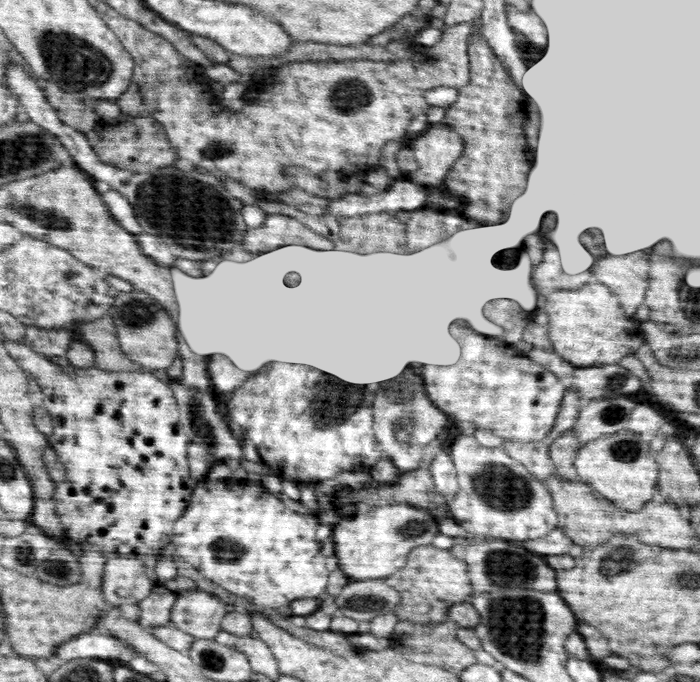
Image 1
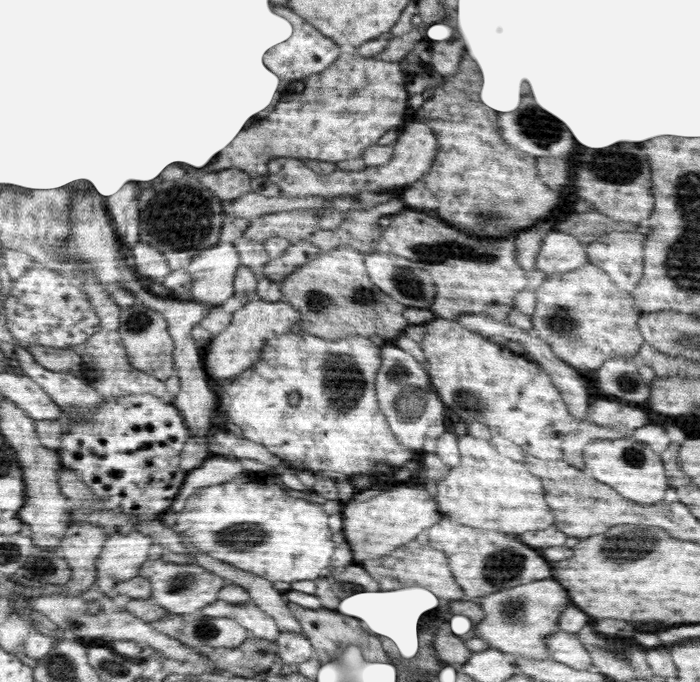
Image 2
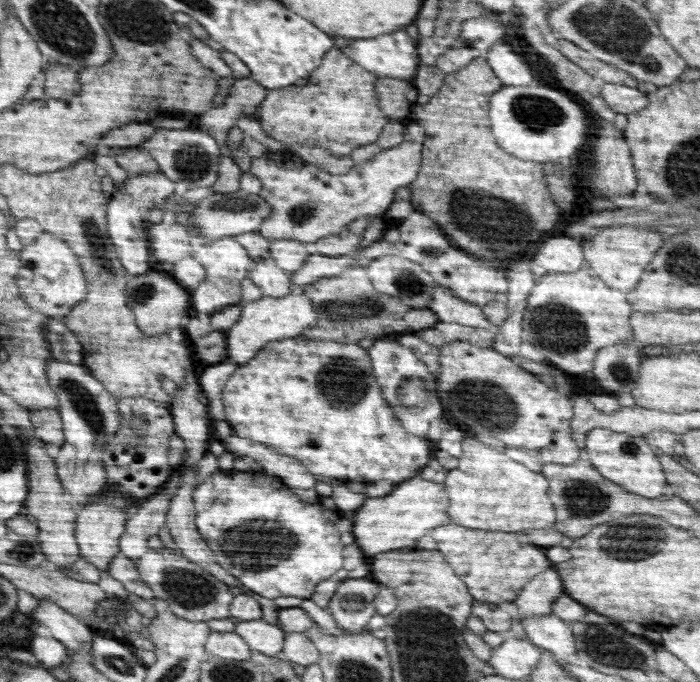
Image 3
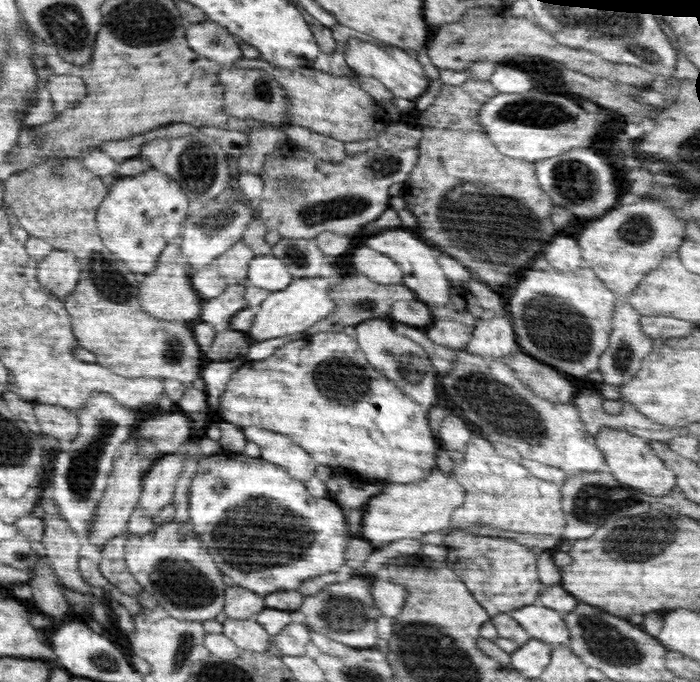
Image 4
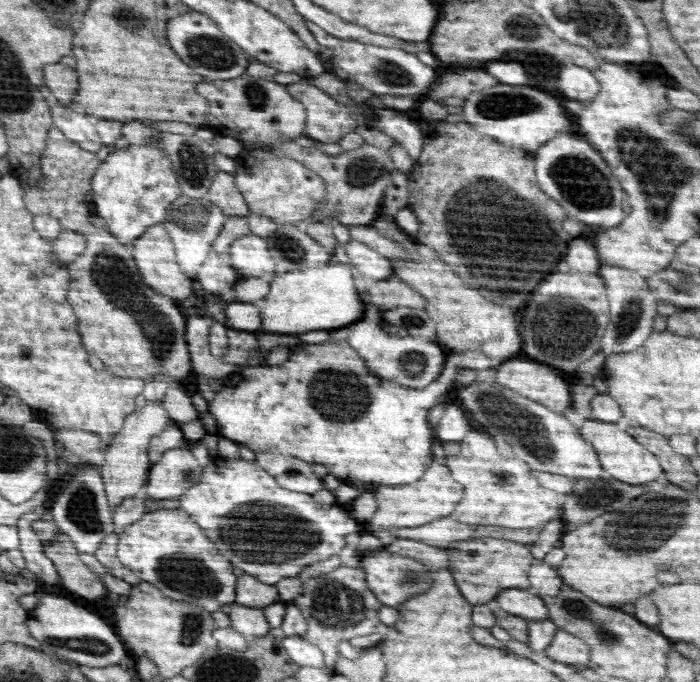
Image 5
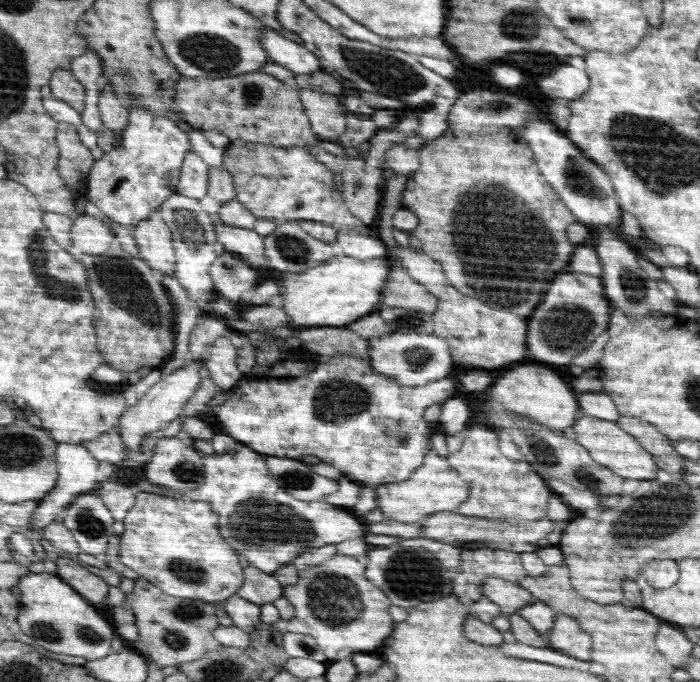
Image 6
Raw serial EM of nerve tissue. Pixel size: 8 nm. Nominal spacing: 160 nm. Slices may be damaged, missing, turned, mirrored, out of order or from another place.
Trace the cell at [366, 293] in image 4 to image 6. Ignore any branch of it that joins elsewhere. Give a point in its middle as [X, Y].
[401, 291]

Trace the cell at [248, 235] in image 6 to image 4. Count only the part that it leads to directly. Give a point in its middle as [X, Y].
[267, 272]

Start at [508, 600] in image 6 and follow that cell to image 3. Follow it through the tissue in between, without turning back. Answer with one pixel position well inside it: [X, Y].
[550, 633]

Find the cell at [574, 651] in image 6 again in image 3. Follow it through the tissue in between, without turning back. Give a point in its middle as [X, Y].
[550, 675]

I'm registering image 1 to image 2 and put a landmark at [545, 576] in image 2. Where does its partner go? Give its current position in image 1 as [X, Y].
[547, 585]

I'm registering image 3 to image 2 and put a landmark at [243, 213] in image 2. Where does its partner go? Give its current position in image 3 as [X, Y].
[248, 219]

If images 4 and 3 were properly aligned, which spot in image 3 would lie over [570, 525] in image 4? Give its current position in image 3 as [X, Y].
[563, 521]

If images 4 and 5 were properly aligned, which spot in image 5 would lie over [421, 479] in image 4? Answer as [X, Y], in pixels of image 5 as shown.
[417, 479]

